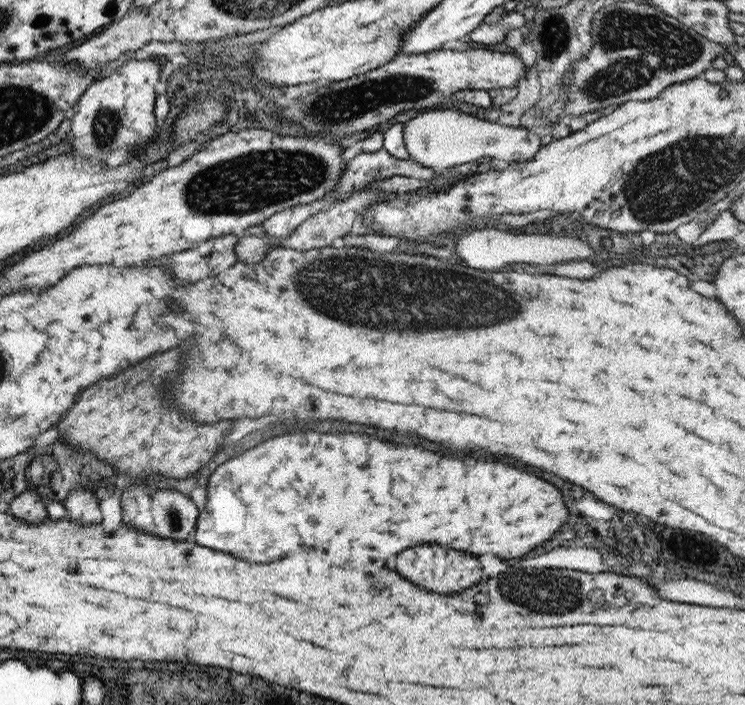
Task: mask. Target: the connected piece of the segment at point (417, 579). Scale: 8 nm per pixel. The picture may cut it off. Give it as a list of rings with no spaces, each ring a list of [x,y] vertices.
[[[421,544],[421,546],[411,546],[397,556],[395,572],[399,576],[405,576],[405,580],[409,580],[411,584],[417,584],[419,588],[429,588],[433,592],[449,594],[449,592],[459,592],[461,588],[469,588],[475,582],[479,582],[482,566],[480,560],[477,560],[478,557],[465,551],[449,550],[437,544]]]

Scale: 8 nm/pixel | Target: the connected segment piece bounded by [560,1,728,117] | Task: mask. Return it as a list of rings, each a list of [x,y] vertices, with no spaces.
[[[607,1],[592,16],[589,34],[593,42],[592,49],[588,54],[580,56],[560,80],[564,86],[565,96],[560,116],[570,114],[574,117],[585,112],[615,108],[628,101],[653,100],[664,88],[701,76],[704,70],[710,67],[710,62],[714,58],[721,56],[721,53],[728,53],[724,46],[707,40],[681,25],[672,16],[663,14],[659,9],[633,2]]]

